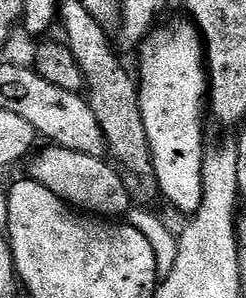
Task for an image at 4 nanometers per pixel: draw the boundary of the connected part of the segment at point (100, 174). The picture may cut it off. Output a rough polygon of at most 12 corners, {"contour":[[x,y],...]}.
{"contour":[[54,145],[29,175],[76,211],[118,220],[133,204],[106,158]]}

